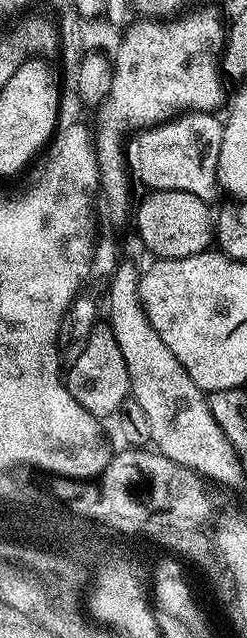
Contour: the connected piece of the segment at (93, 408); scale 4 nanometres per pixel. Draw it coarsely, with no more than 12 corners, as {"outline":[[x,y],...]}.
{"outline":[[95,324],[67,390],[110,418],[131,392],[110,324]]}

